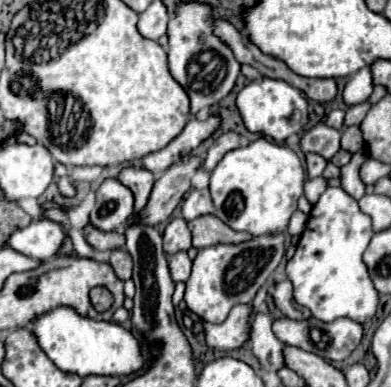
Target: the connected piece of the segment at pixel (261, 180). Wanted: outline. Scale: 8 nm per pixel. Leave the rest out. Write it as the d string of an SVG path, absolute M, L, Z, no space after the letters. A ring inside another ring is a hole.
M258 137L246 147L228 151L212 171L210 195L216 209L214 215L234 231L246 231L250 235L286 231L290 215L298 209L296 203L302 195L304 181L304 167L290 147Z

